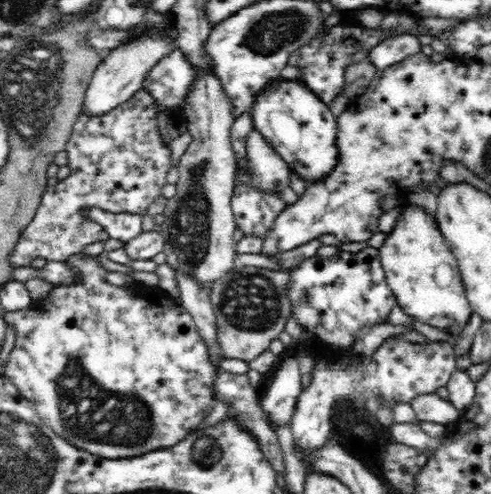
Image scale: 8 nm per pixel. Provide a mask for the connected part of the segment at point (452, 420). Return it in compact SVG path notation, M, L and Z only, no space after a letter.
M436 393L420 394L410 400L410 406L416 412L418 422L435 422L438 424L455 424L462 412L448 400Z

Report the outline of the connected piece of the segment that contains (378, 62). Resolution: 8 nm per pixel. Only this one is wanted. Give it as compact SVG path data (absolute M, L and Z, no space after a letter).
M402 33L401 35L380 41L369 50L369 62L382 72L388 67L399 63L408 55L417 53L424 40L416 35Z

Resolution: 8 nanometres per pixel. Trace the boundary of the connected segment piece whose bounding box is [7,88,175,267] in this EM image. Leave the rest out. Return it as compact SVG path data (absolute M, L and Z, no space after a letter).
M144 88L137 90L130 98L107 113L88 115L81 112L73 124L65 151L68 153L67 166L72 173L65 180L61 180L57 186L45 188L36 215L33 216L28 226L21 230L12 252L7 256L7 260L13 266L29 266L34 258L66 261L68 257L81 253L88 244L104 242L109 235L102 226L87 218L85 210L96 206L113 214L146 215L148 207L155 198L161 196L160 190L167 183L166 176L170 168L175 168L171 149L162 142L162 136L158 130L154 97Z

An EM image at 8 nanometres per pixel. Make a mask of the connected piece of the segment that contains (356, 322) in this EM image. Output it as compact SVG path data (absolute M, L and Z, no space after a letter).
M366 247L355 253L340 250L331 258L315 256L291 270L288 297L292 313L304 332L318 338L321 346L329 351L352 346L364 328L388 321L390 311L397 305L394 293L387 285L377 249Z

